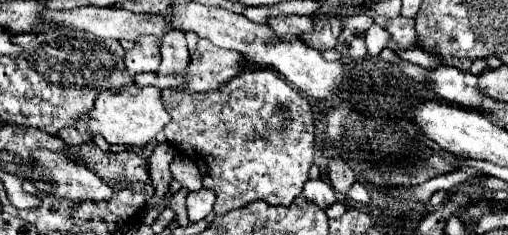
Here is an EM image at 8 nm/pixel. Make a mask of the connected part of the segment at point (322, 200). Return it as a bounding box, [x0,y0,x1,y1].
[304,181,334,209]

